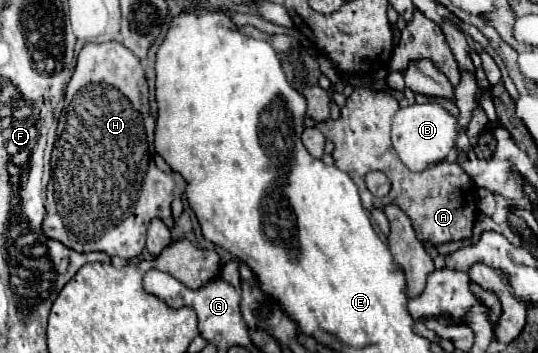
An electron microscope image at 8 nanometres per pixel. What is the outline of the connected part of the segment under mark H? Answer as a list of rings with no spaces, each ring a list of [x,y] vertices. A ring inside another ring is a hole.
[[[109,41],[109,43],[101,43],[101,45],[95,45],[95,43],[87,43],[79,57],[77,57],[77,67],[75,67],[75,73],[67,85],[67,91],[65,91],[65,109],[63,109],[63,115],[59,119],[59,129],[57,129],[57,141],[55,141],[55,147],[53,147],[53,155],[51,155],[51,181],[47,185],[47,215],[45,215],[45,221],[43,221],[43,233],[49,237],[49,239],[55,239],[59,243],[63,243],[65,247],[73,249],[73,251],[79,251],[79,253],[89,253],[89,251],[103,251],[107,255],[119,255],[123,259],[133,259],[137,257],[143,247],[145,247],[145,233],[147,233],[147,227],[151,223],[151,219],[159,218],[165,222],[171,229],[174,224],[174,218],[171,212],[171,203],[175,197],[181,197],[185,193],[185,179],[179,175],[179,173],[163,173],[157,165],[155,165],[155,149],[153,149],[153,129],[155,129],[155,119],[149,111],[149,99],[147,99],[147,81],[145,81],[145,73],[143,73],[143,67],[141,67],[141,61],[127,49],[123,47],[123,43],[119,41]]]

